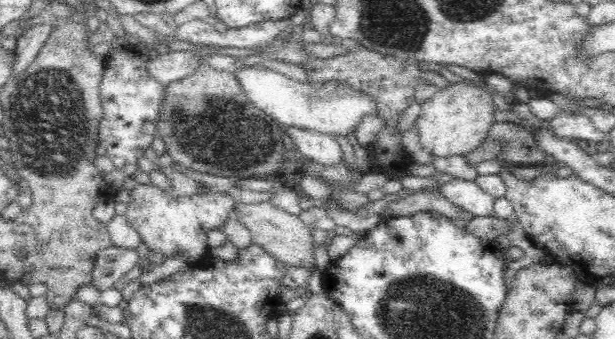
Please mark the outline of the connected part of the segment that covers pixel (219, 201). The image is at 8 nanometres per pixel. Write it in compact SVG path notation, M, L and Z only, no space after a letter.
M137 183L130 191L131 199L125 214L129 225L139 232L148 249L161 253L165 258L183 251L187 253L189 265L209 256L205 231L221 229L238 203L238 197L232 192L215 191L205 183L197 183L198 192L190 196L179 195L173 188L165 190L152 183Z

